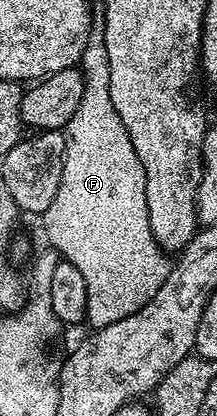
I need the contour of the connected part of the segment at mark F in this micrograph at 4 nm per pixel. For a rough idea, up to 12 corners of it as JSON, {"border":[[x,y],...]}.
{"border":[[91,29],[64,172],[40,222],[80,268],[86,322],[156,296],[144,164]]}

